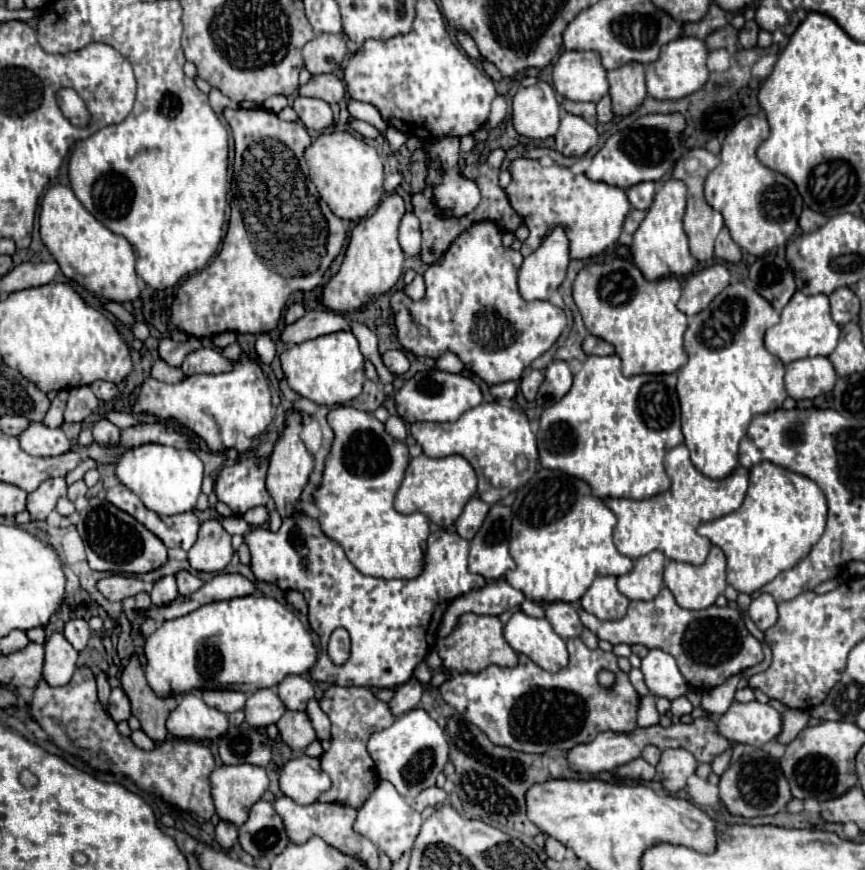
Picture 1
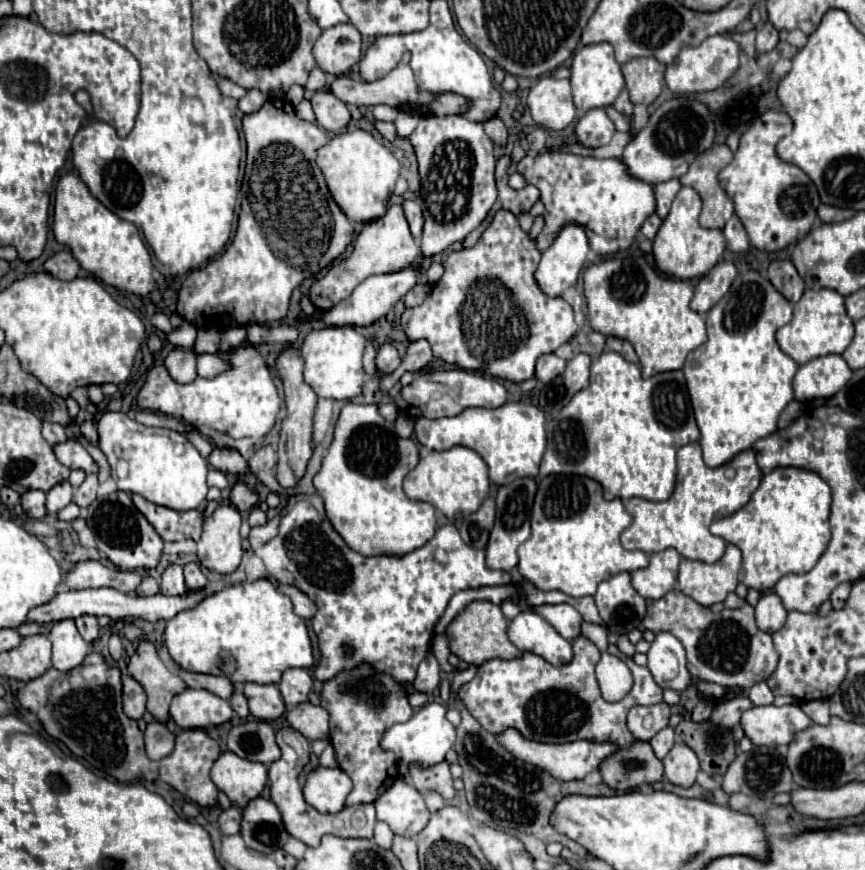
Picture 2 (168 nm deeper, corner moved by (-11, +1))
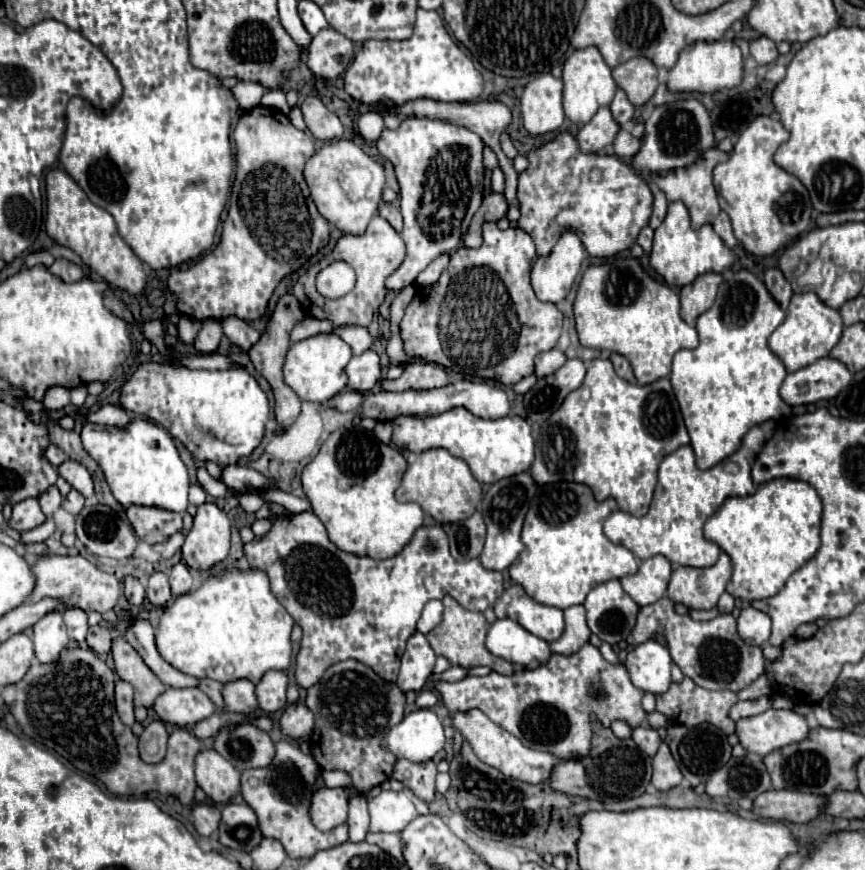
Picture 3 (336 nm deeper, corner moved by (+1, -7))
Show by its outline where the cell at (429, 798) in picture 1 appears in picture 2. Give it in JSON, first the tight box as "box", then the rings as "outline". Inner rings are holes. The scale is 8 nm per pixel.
{"box":[409,763,455,801],"outline":[[[437,763],[435,767],[421,767],[419,769],[419,779],[409,779],[421,793],[425,791],[437,791],[441,793],[447,801],[453,799],[455,789],[453,789],[453,777],[449,773],[449,763]]]}

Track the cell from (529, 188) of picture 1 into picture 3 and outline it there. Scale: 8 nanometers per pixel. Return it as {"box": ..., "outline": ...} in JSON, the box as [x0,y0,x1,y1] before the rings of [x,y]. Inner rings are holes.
{"box":[517,133,653,257],"outline":[[[561,133],[555,141],[529,151],[529,167],[519,173],[519,189],[517,199],[521,203],[521,219],[519,227],[527,231],[537,247],[537,255],[547,255],[557,243],[559,235],[565,231],[573,231],[579,235],[591,257],[611,257],[627,247],[631,247],[639,235],[639,231],[649,223],[653,195],[649,191],[647,181],[637,175],[629,165],[623,165],[615,155],[589,155],[581,153],[577,141],[569,133]]]}

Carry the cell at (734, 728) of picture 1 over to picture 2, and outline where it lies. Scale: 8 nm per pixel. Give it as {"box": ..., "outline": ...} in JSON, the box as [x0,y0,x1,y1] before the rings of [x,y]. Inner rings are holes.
{"box":[741,705,813,745],"outline":[[[763,705],[743,713],[741,725],[753,745],[789,745],[795,733],[813,725],[799,705]]]}

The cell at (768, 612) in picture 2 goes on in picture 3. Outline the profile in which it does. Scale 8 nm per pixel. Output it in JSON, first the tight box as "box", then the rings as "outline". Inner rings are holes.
{"box":[737,607,771,645],"outline":[[[745,607],[741,609],[741,615],[737,619],[737,629],[739,629],[739,637],[745,643],[763,645],[771,635],[771,619],[767,613],[755,607]]]}

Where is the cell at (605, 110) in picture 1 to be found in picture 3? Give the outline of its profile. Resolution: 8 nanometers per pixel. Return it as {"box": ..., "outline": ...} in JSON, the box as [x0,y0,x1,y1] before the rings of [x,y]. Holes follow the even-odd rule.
{"box":[609,89,635,127],"outline":[[[621,89],[617,91],[617,95],[615,95],[615,99],[611,101],[609,109],[611,109],[611,113],[613,113],[613,119],[615,119],[621,127],[631,121],[633,111],[635,111],[635,107],[629,103],[629,99],[625,97],[625,93],[623,93]]]}

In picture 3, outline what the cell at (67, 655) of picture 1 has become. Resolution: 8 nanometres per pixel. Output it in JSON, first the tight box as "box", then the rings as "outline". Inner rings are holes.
{"box":[33,611,69,663],"outline":[[[53,611],[51,615],[39,619],[39,623],[33,627],[33,643],[39,663],[55,663],[61,651],[65,651],[69,645],[63,615]]]}

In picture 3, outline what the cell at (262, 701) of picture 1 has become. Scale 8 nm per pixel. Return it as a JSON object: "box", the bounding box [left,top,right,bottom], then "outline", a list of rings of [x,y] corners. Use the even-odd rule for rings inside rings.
{"box":[223,679,259,715],"outline":[[[247,679],[225,683],[223,697],[225,697],[227,709],[233,711],[233,713],[255,715],[255,711],[259,709],[259,701],[257,701],[257,695],[255,695],[255,685]]]}

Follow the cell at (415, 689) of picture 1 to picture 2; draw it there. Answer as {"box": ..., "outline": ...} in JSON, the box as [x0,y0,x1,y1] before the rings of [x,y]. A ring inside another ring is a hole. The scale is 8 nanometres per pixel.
{"box":[413,651,441,693],"outline":[[[429,651],[427,659],[423,659],[423,663],[417,669],[417,677],[413,681],[413,687],[421,693],[431,693],[439,685],[439,679],[441,679],[439,663],[437,663],[435,655]]]}

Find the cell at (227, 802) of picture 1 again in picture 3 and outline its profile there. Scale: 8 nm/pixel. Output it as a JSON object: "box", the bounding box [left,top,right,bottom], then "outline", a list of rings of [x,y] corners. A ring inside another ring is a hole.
{"box":[195,749,241,803],"outline":[[[203,749],[195,759],[197,785],[213,803],[229,803],[241,789],[241,773],[215,749]]]}

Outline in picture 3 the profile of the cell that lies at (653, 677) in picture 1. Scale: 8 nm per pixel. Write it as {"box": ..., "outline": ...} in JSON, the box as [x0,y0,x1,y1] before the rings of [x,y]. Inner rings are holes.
{"box":[625,639,671,695],"outline":[[[649,639],[629,651],[625,667],[631,683],[647,693],[661,695],[671,685],[671,655],[665,645]]]}

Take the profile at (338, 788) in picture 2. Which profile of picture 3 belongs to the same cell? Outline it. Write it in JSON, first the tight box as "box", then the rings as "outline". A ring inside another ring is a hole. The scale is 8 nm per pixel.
{"box":[309,787,347,831],"outline":[[[341,787],[317,789],[311,797],[309,817],[319,831],[329,831],[347,819],[347,795]]]}

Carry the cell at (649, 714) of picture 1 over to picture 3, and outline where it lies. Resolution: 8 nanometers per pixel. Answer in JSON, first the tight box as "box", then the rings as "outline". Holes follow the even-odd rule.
{"box":[611,721,633,739],"outline":[[[615,721],[611,723],[611,731],[619,737],[619,739],[629,739],[633,735],[633,727],[627,725],[625,721]]]}

